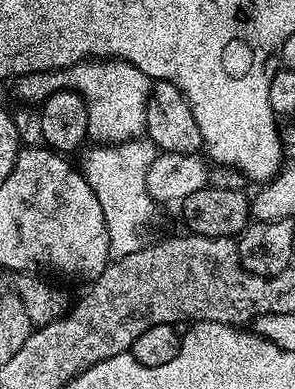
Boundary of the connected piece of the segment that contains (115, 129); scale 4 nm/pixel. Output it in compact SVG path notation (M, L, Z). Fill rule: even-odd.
M86 59L69 69L52 69L50 73L29 73L16 78L17 93L25 103L40 103L64 89L73 89L87 103L89 137L103 145L140 138L145 132L145 112L149 102L151 79L126 61Z

